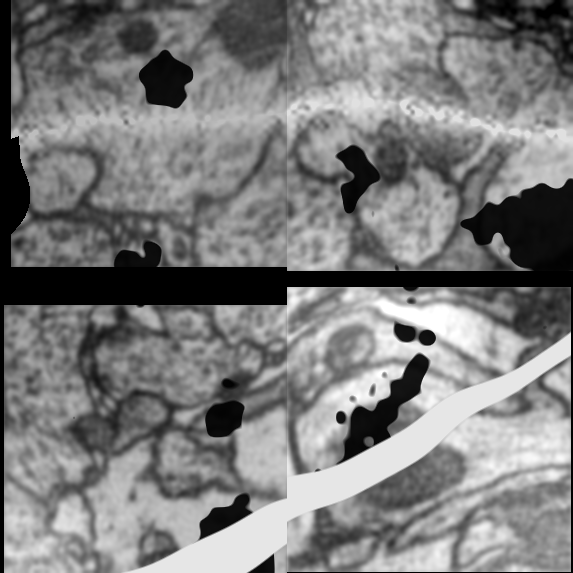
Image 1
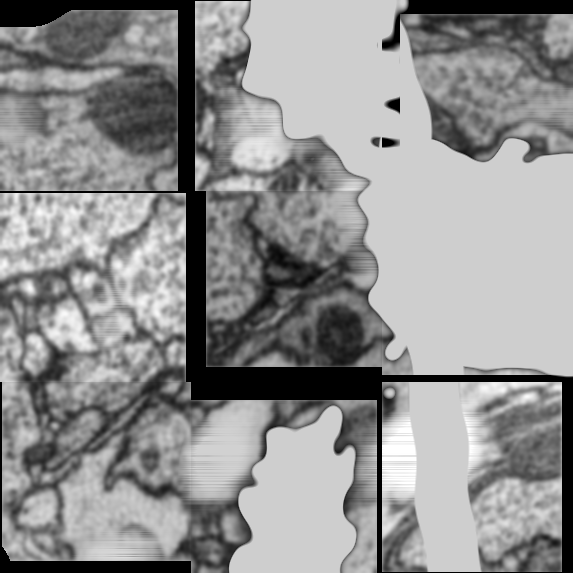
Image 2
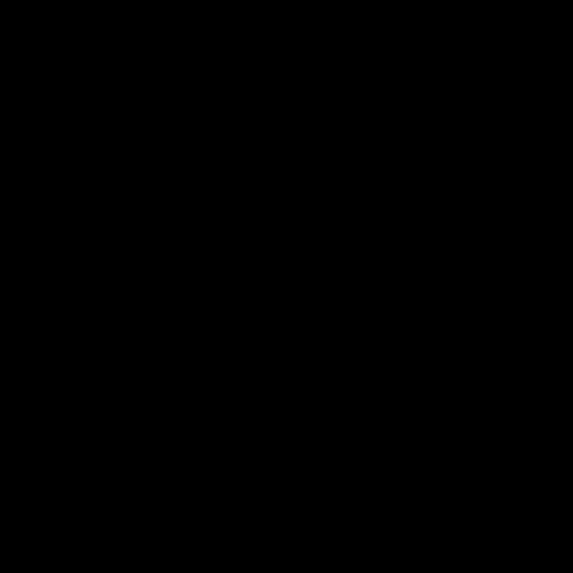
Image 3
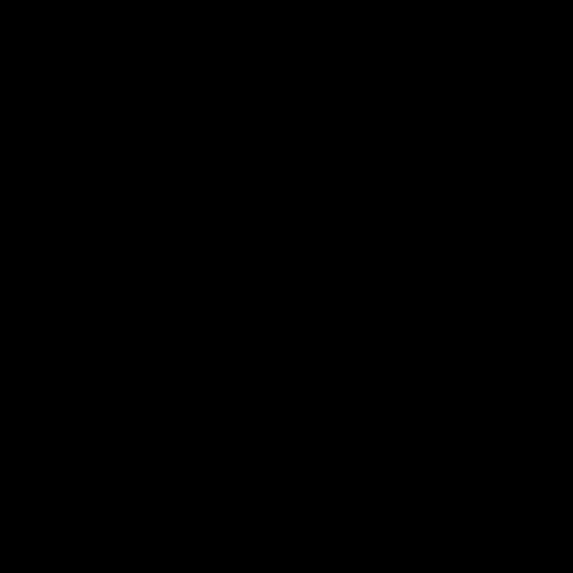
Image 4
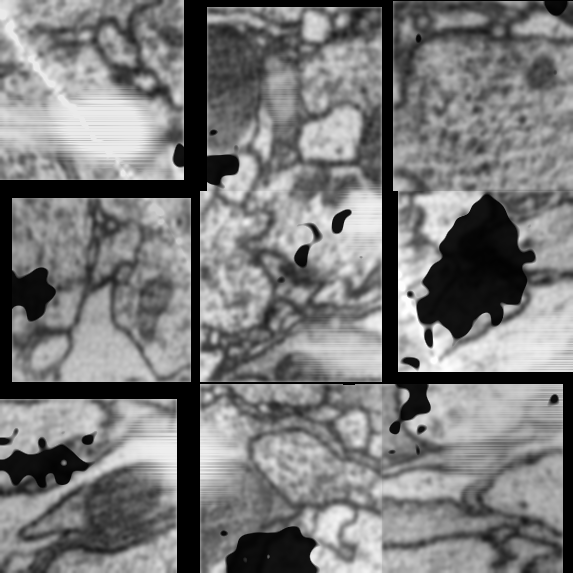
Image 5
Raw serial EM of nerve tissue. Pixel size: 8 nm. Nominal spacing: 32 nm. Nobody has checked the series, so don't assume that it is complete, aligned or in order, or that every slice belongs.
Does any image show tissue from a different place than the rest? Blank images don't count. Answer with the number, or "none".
none

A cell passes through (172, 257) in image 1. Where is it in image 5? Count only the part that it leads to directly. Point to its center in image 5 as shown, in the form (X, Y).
(120, 49)

